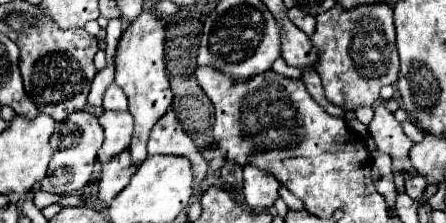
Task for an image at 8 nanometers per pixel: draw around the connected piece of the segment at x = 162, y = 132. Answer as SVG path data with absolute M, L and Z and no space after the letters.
M170 108L162 120L156 122L150 140L148 140L148 154L176 154L176 156L184 156L192 162L196 174L194 174L194 190L200 188L200 182L206 176L206 168L208 162L204 160L204 156L198 152L198 148L194 146L192 138L182 130L176 112Z

